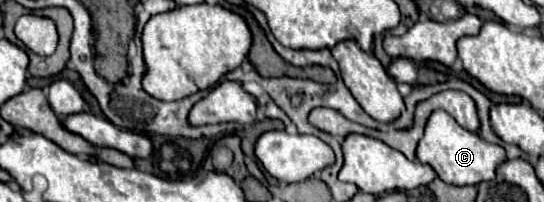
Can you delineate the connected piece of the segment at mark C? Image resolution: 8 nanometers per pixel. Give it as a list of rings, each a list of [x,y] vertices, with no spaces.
[[[435,111],[425,127],[425,135],[417,147],[417,159],[429,163],[437,175],[449,185],[479,185],[481,181],[495,179],[495,169],[507,159],[505,149],[483,141],[477,133],[465,131],[455,123],[455,119],[445,111]]]

